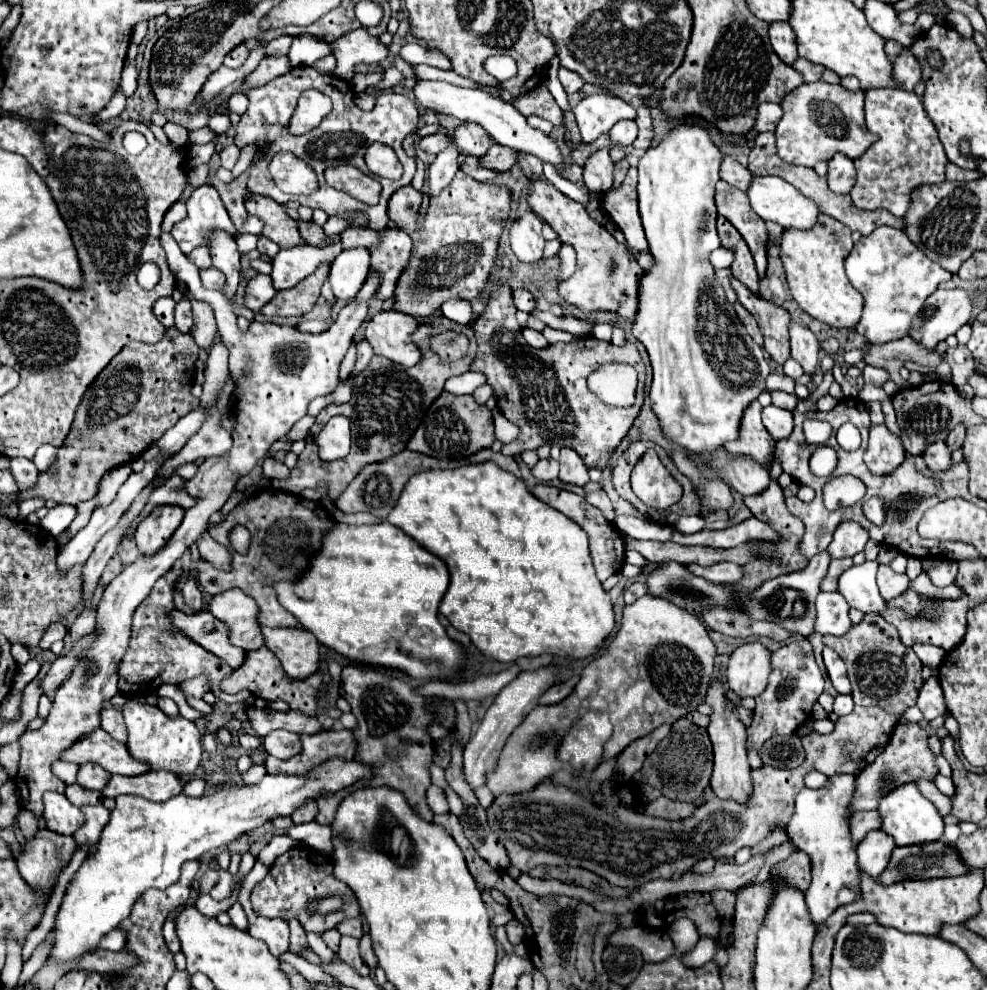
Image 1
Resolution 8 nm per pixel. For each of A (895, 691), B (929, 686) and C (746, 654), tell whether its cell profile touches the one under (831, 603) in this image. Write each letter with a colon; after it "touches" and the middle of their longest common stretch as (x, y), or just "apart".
A: touches (838, 635)
B: apart
C: apart

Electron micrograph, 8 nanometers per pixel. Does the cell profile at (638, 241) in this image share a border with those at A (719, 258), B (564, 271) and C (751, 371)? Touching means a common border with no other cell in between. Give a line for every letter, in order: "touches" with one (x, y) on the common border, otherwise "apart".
A: apart
B: apart
C: touches (638, 211)

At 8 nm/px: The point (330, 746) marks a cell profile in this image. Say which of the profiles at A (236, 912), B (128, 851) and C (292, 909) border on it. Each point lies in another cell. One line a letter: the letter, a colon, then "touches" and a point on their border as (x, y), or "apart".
A: apart
B: touches (312, 767)
C: apart

